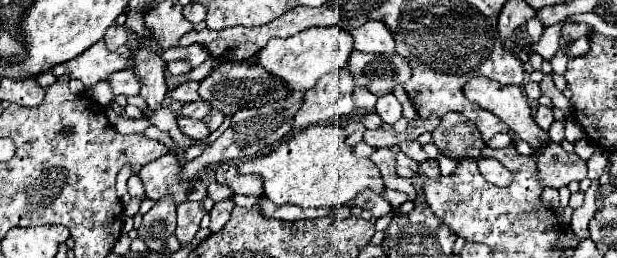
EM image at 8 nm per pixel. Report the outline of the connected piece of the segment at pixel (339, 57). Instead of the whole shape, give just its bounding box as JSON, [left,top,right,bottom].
[257,27,353,91]

